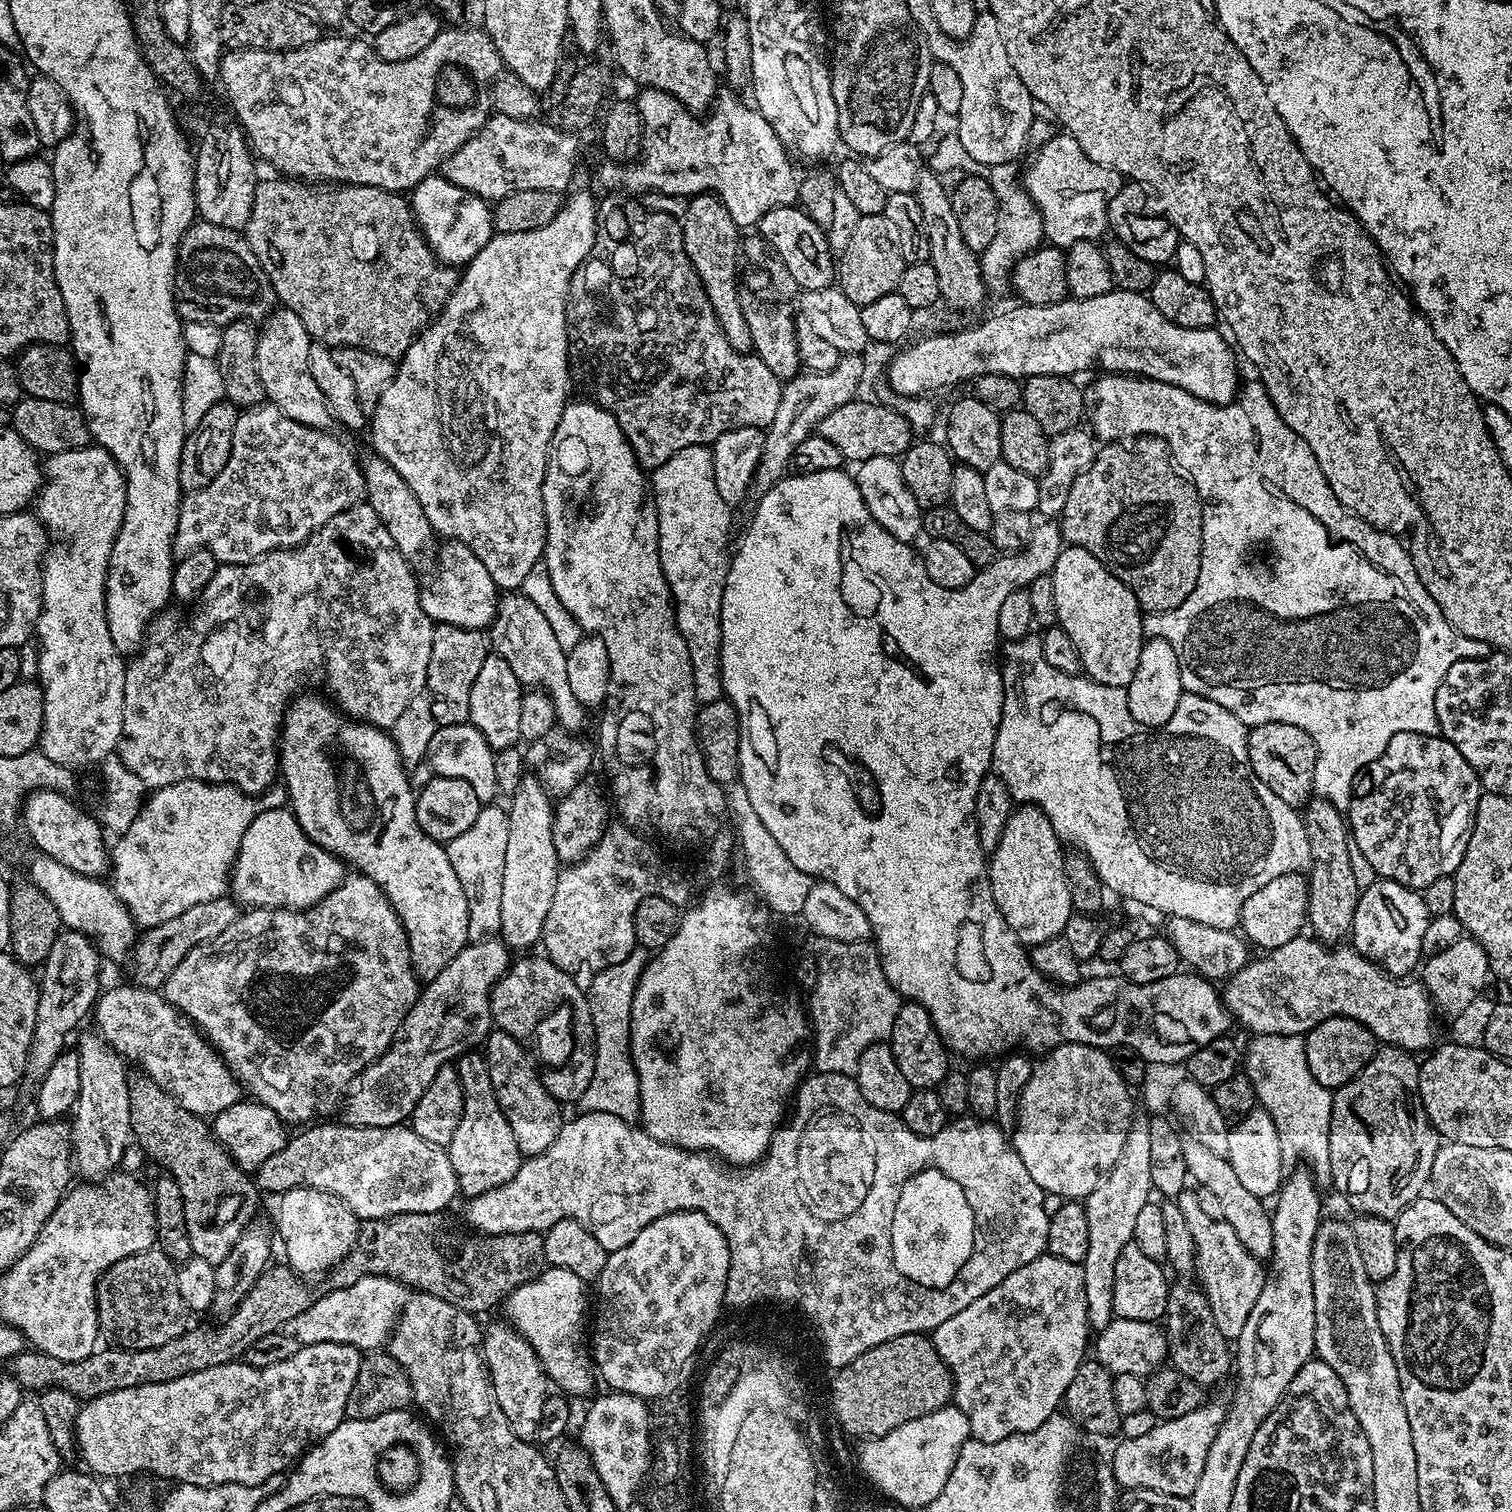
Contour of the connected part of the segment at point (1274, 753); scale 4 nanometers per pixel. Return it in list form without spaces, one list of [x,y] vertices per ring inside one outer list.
[[[1266,722],[1248,728],[1248,765],[1259,780],[1266,782],[1266,786],[1270,786],[1282,802],[1294,809],[1303,809],[1313,799],[1317,762],[1314,738],[1310,738],[1306,730],[1298,730],[1298,726],[1290,726],[1286,722]]]

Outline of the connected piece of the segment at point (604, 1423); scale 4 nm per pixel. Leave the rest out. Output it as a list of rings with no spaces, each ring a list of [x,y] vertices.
[[[613,1391],[607,1395],[598,1397],[589,1406],[578,1444],[591,1456],[598,1478],[602,1478],[617,1509],[626,1510],[639,1497],[636,1495],[648,1471],[654,1468],[654,1432],[651,1432],[652,1420],[648,1417],[649,1405],[639,1396]]]

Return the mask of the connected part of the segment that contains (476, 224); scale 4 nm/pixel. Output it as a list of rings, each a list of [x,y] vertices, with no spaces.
[[[433,174],[418,182],[411,189],[410,203],[412,213],[416,215],[416,225],[442,264],[467,266],[494,235],[489,201],[474,195],[470,190],[462,190],[462,186],[454,186],[454,182],[442,174]]]

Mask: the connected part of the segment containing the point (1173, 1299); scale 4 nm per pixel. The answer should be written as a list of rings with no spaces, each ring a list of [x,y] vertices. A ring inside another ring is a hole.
[[[1184,1280],[1171,1283],[1164,1313],[1169,1361],[1175,1369],[1203,1388],[1220,1383],[1227,1374],[1229,1377],[1234,1366],[1232,1350],[1229,1341],[1218,1330],[1213,1311],[1210,1310],[1208,1297],[1201,1289],[1197,1287],[1195,1289]]]

